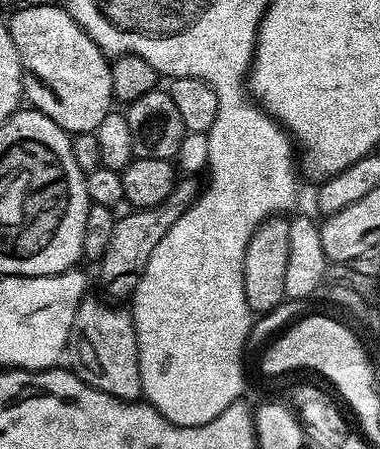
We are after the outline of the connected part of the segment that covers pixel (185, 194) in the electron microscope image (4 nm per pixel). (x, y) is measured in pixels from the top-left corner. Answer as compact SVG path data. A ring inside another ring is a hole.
M182 177L174 184L172 193L160 201L155 207L139 207L127 210L127 215L119 214L116 218L116 229L112 229L112 238L108 249L104 249L104 257L97 264L98 275L106 286L105 298L110 301L126 301L134 294L134 284L148 265L148 257L160 241L164 241L164 233L180 221L180 217L186 212L200 194L200 183L194 177Z

